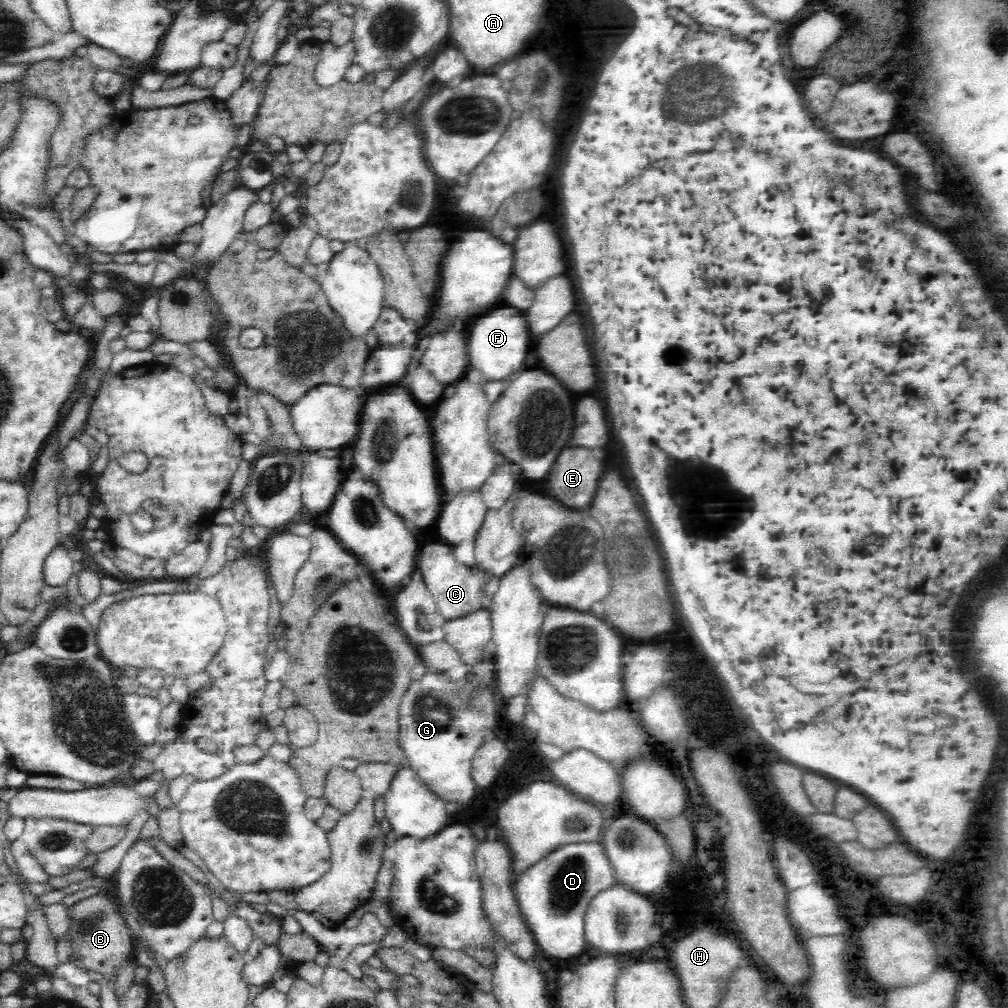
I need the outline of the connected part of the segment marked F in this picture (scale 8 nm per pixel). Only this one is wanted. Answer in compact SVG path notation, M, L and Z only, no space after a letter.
M500 308L480 318L468 332L466 350L470 368L482 372L486 380L504 380L514 372L520 372L528 360L530 332L526 319L516 308Z

